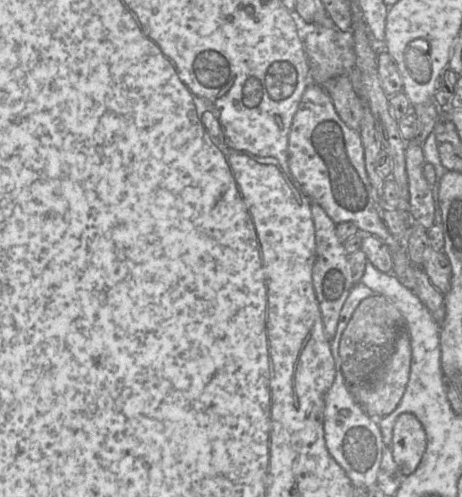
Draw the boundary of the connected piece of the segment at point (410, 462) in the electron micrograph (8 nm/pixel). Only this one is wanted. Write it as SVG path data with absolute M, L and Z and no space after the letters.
M405 412L397 418L390 448L401 473L412 474L426 450L426 433L415 415Z

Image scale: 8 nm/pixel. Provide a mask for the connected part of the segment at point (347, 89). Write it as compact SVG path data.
M348 76L330 78L320 86L331 97L339 117L351 129L358 131L363 117L363 103L354 91Z

